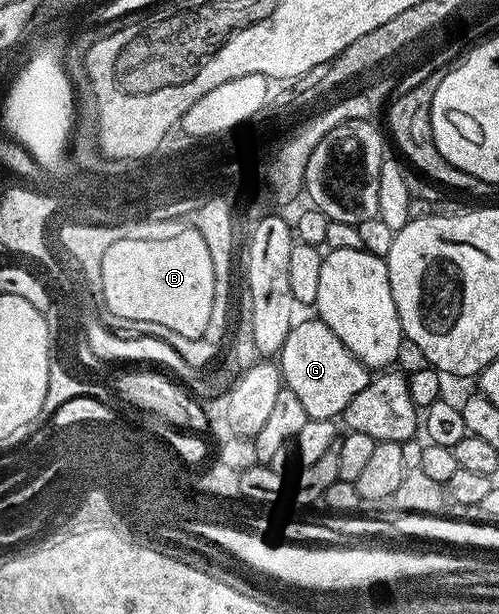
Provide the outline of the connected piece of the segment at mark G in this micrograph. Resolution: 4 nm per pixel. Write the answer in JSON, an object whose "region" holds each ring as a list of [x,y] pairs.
{"region":[[[319,319],[297,320],[286,336],[285,345],[279,351],[278,364],[283,384],[302,402],[308,418],[333,420],[339,418],[344,408],[366,387],[370,380],[370,370],[354,356]]]}

